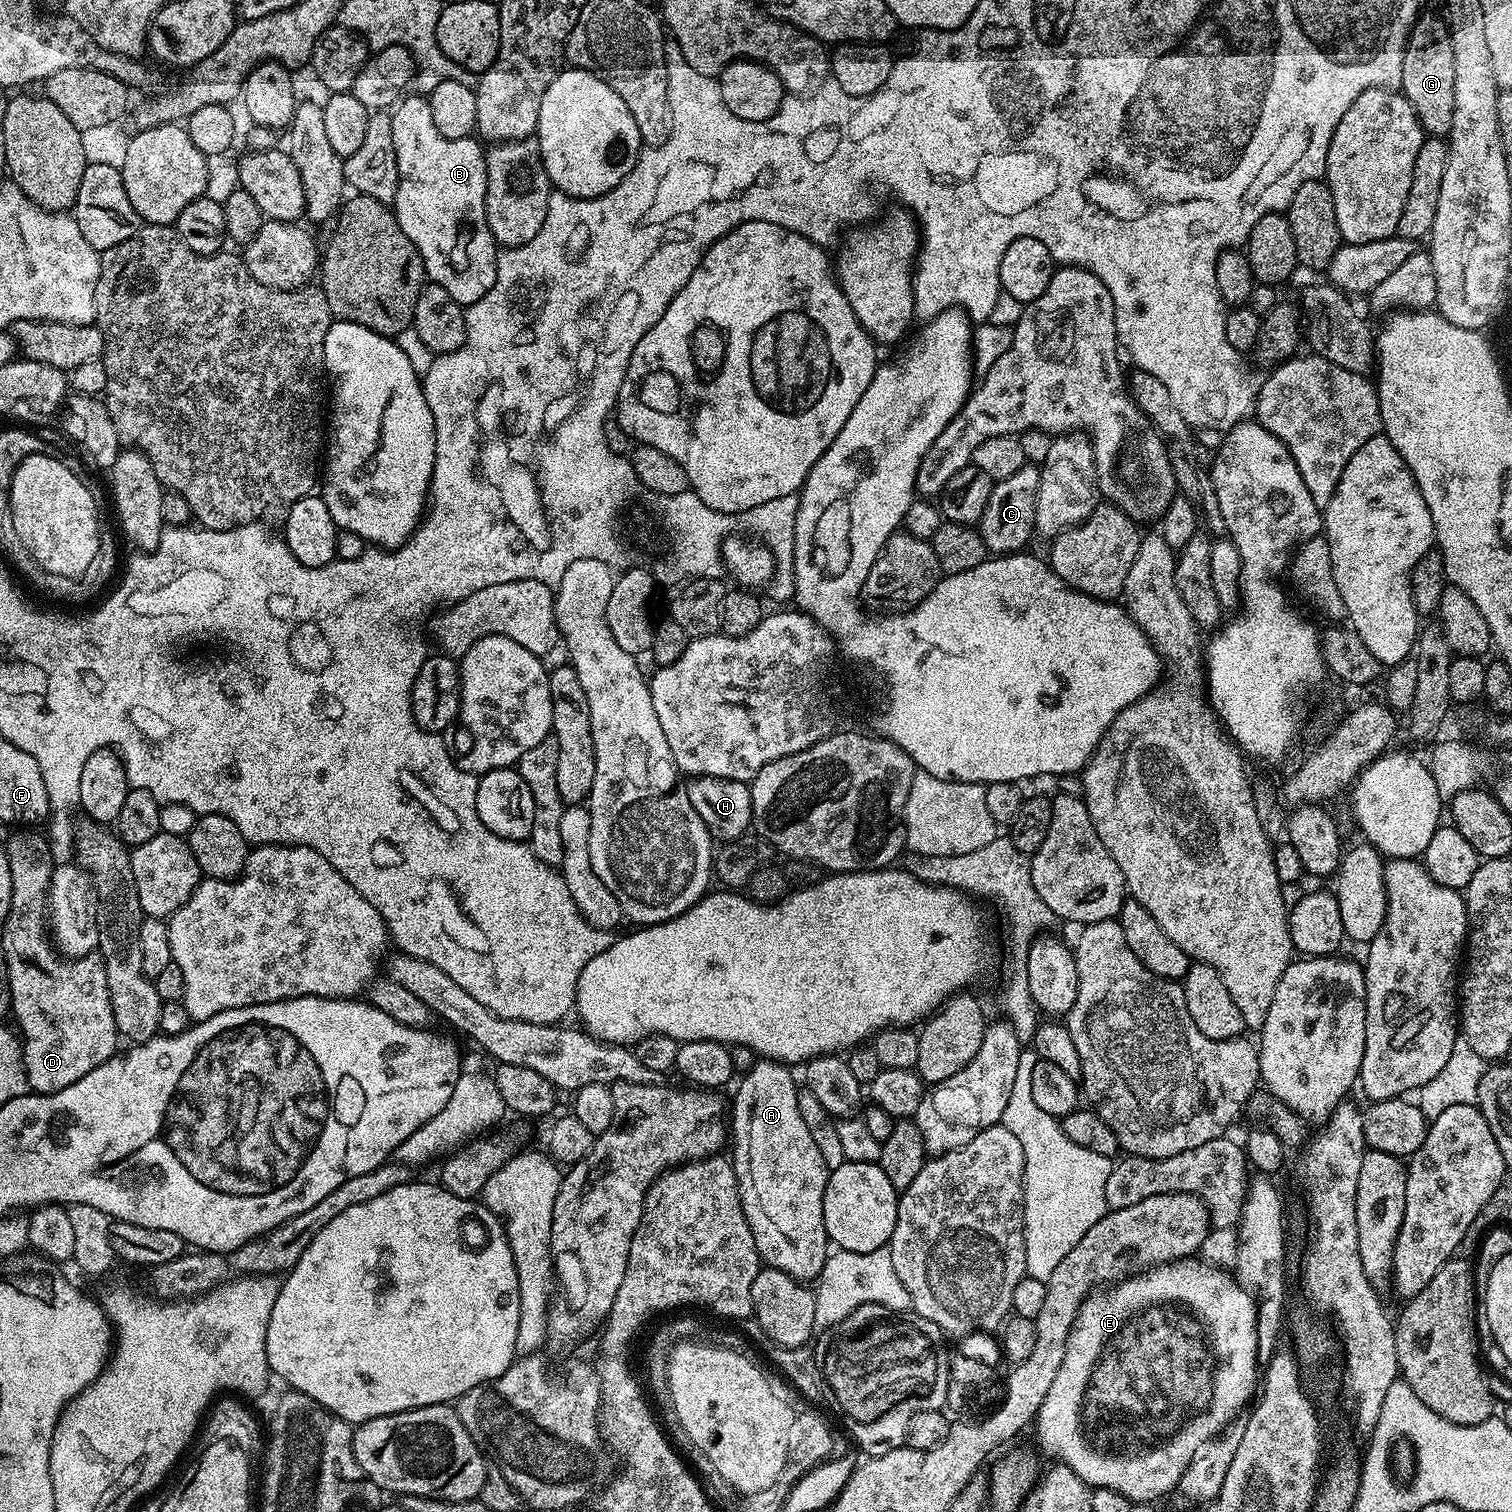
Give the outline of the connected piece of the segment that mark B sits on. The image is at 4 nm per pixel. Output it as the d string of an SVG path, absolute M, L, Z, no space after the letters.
M405 95L390 112L400 179L394 205L396 221L398 226L402 226L406 238L414 242L424 263L427 279L442 286L442 290L446 290L454 302L471 306L487 294L490 286L494 286L496 277L498 245L486 222L486 152L483 147L480 149L481 141L472 136L442 138L434 126L434 117L430 115L427 99L423 95L412 95Z

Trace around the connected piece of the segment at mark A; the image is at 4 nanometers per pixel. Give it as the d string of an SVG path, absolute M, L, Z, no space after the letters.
M757 1059L755 1064L748 1072L739 1077L735 1085L736 1097L730 1100L730 1148L732 1144L732 1153L730 1159L732 1169L738 1182L738 1194L742 1202L742 1210L746 1214L746 1222L750 1226L750 1234L754 1234L754 1246L758 1250L761 1261L767 1267L777 1268L786 1274L790 1274L794 1279L801 1282L812 1282L819 1277L821 1270L824 1269L824 1263L827 1262L830 1255L830 1241L826 1232L826 1226L823 1224L823 1192L826 1190L829 1169L826 1162L822 1162L822 1154L818 1150L814 1138L810 1134L806 1122L802 1122L802 1114L798 1111L798 1080L792 1077L793 1069L787 1064L782 1064L778 1060Z

